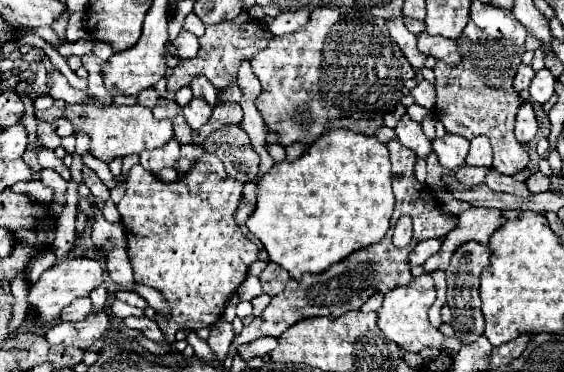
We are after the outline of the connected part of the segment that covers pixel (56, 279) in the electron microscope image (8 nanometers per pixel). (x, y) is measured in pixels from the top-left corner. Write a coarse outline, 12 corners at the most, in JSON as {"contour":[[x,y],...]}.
{"contour":[[60,258],[28,302],[52,322],[104,280],[94,258]]}

